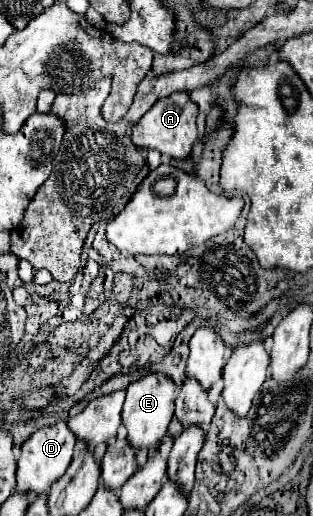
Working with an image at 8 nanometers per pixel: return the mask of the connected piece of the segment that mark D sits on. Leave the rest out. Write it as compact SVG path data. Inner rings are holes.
M64 420L56 422L54 426L44 426L36 430L24 444L22 444L22 454L18 458L18 486L16 492L28 492L28 494L48 494L50 486L66 472L70 460L72 460L72 450L76 444L76 436L72 430L66 426Z

